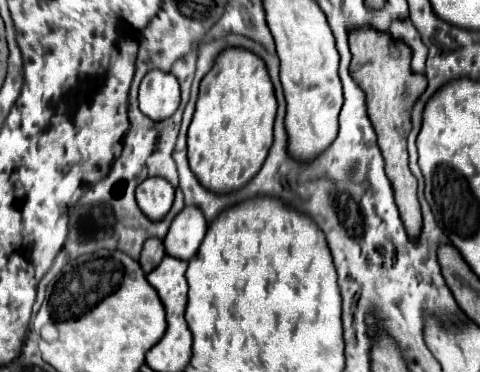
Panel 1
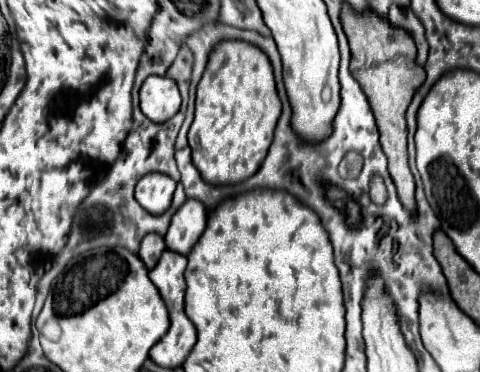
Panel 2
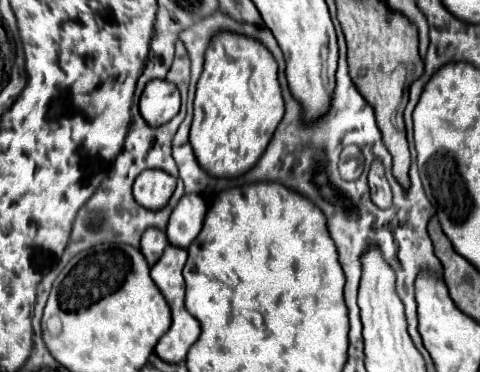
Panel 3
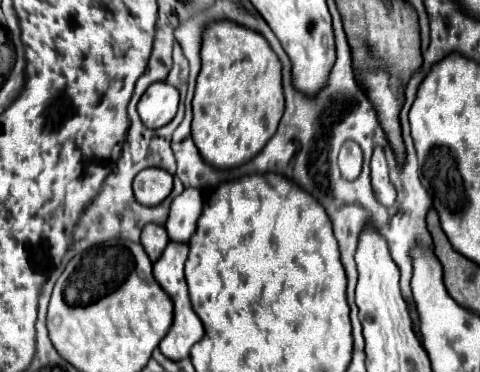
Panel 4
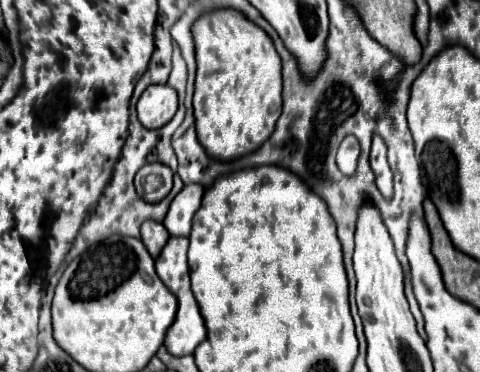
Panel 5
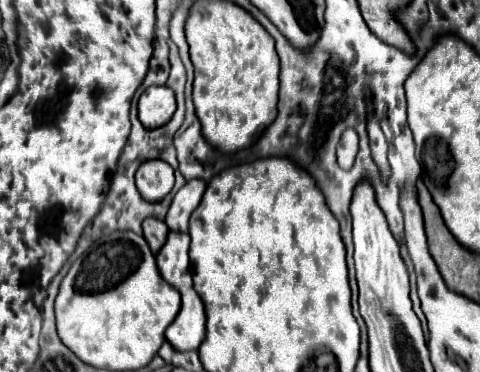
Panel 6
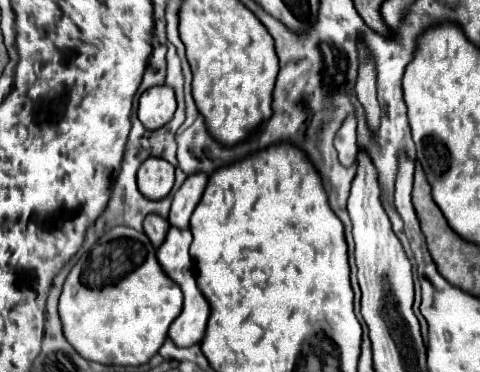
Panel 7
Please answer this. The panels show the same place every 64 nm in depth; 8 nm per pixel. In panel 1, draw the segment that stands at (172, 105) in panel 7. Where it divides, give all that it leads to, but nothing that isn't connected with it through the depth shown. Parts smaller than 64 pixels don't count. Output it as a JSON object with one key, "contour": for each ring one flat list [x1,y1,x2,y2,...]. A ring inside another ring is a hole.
{"contour":[[152,70,140,84,140,110,152,120,166,120,180,106,178,80,170,72]]}

